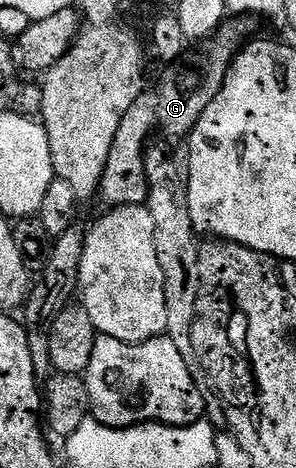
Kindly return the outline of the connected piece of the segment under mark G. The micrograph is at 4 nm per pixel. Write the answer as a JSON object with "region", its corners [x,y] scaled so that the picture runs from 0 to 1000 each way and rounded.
{"region":[[[787,34],[750,47],[733,71],[689,92],[693,109],[666,132],[679,158],[584,158],[551,169],[520,192],[517,186],[493,190],[470,214],[456,214],[456,222],[409,246],[402,282],[389,282],[389,308],[375,308],[375,333],[361,338],[341,378],[334,423],[358,432],[358,442],[490,440],[500,434],[503,380],[490,372],[500,295],[534,278],[557,295],[635,297],[659,265],[672,265],[672,248],[699,239],[699,222],[740,205],[791,124],[814,113],[834,85],[858,79],[851,73],[868,64],[868,47],[855,34]]]}

